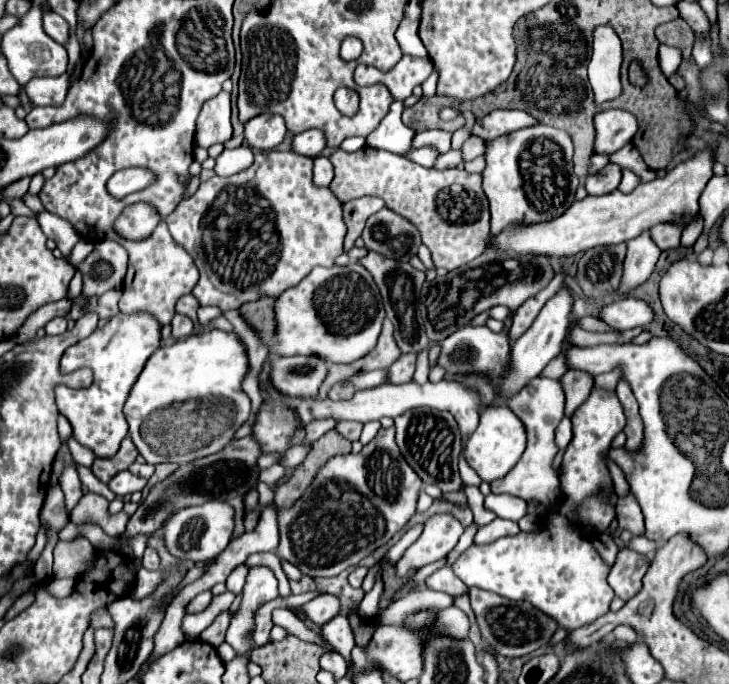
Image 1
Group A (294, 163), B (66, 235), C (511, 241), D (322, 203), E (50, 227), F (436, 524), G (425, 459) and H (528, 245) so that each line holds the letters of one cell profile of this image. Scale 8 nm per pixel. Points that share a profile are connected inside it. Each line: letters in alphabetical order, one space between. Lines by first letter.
A D
B E
C H
F
G

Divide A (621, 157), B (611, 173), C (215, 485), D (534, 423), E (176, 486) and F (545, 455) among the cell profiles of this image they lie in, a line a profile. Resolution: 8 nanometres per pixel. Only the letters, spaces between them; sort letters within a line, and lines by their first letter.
A
B
C E
D F

